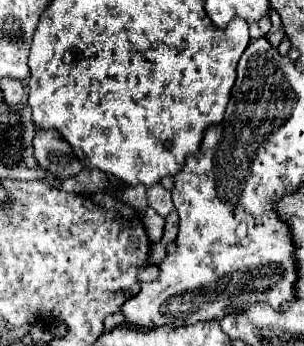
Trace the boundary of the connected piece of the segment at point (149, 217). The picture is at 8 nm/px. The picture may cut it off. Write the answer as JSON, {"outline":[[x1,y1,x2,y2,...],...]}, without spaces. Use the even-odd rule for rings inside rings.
{"outline":[[147,208,143,214,143,226,147,230,147,236,151,240,151,244,159,242,163,236,163,224,165,220,161,216,157,216,157,212,153,212,153,208]]}

